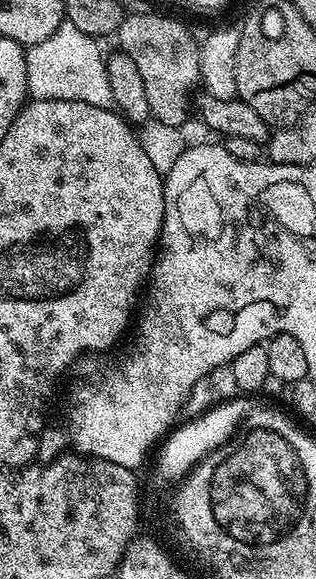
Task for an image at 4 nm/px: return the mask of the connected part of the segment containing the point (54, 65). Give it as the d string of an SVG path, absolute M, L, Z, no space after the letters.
M63 21L44 43L36 43L25 50L26 54L26 91L35 101L44 99L68 99L69 101L79 101L80 103L92 103L92 107L111 108L114 105L112 87L108 83L108 71L106 70L106 57L97 40L77 27L72 27L70 21Z

